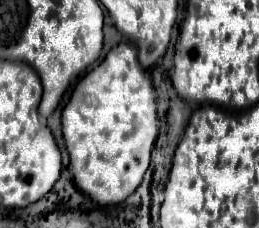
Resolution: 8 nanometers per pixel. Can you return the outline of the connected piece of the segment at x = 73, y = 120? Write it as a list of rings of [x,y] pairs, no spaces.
[[[121,42],[109,50],[105,60],[97,68],[87,72],[77,82],[69,104],[63,108],[63,138],[71,158],[71,172],[75,178],[75,186],[101,206],[123,202],[141,184],[143,174],[149,168],[151,150],[155,146],[157,134],[159,134],[159,116],[153,80],[137,60],[137,46],[131,42]]]

